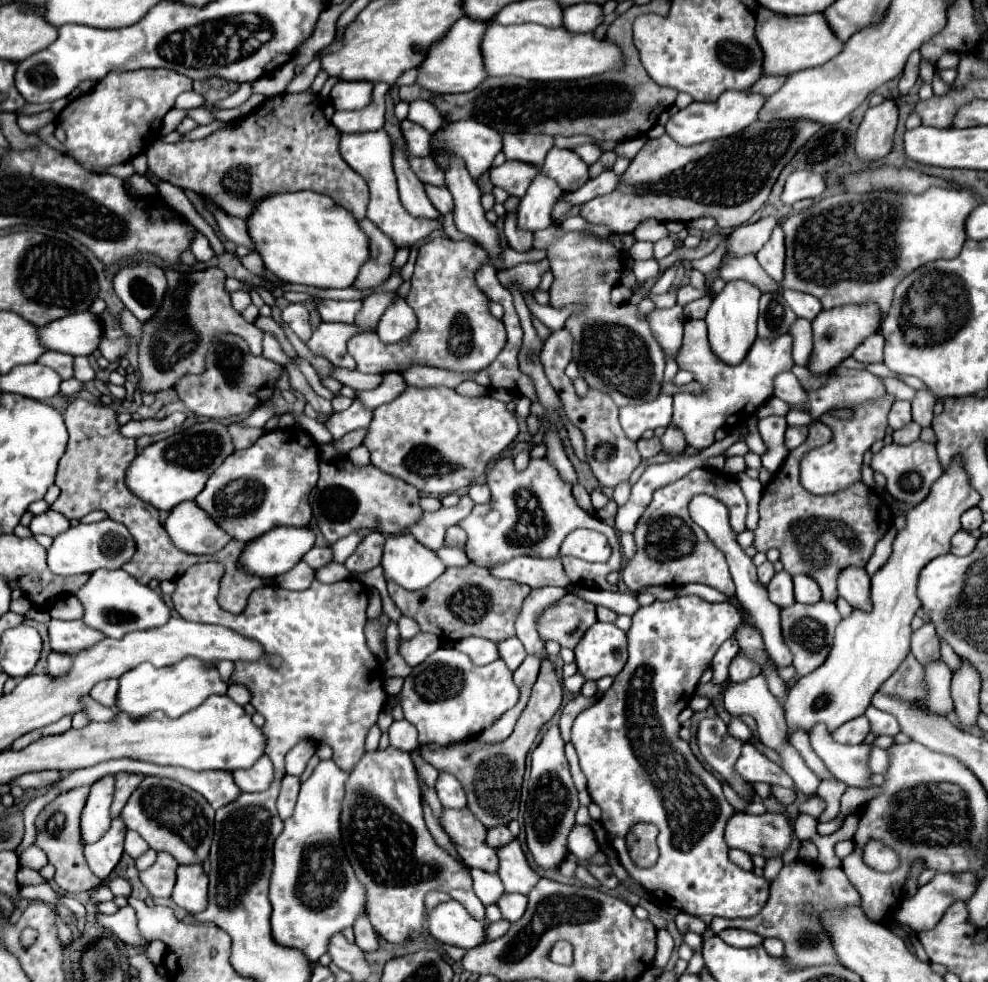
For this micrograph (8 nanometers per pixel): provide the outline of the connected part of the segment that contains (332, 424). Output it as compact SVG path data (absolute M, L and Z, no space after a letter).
M353 400L353 404L343 410L343 412L337 412L333 414L325 425L330 431L334 440L340 439L343 434L355 430L355 428L367 428L371 424L371 418L373 418L373 412L363 408L361 402Z

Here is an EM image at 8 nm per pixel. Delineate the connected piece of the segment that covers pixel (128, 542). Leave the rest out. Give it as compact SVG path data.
M103 520L97 524L77 524L53 540L51 548L47 550L47 566L57 576L91 574L99 568L117 570L131 560L133 552L135 552L133 538L129 536L123 524L117 524L113 520Z

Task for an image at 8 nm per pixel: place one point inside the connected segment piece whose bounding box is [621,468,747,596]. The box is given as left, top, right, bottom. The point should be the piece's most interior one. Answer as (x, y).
(661, 534)

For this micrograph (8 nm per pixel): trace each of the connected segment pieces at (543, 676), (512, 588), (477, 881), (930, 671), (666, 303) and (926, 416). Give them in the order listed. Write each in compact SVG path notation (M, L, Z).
M549 658L541 662L541 672L539 678L533 686L531 698L523 714L519 716L515 730L509 738L495 742L495 744L485 744L481 740L461 740L453 744L421 744L419 752L425 762L433 764L437 770L451 772L457 776L461 786L465 788L467 794L467 806L473 810L473 814L489 828L497 824L509 824L511 820L517 818L519 812L519 794L521 792L521 782L523 782L523 772L525 772L525 760L527 752L531 750L531 744L535 742L541 726L549 722L555 712L559 710L563 700L561 692L561 682L555 674L555 666L551 664Z
M469 562L463 568L447 568L429 588L421 590L421 592L409 592L405 588L401 588L399 584L387 584L389 596L395 602L395 606L409 618L413 618L419 626L421 632L431 632L435 636L439 636L441 642L457 642L461 638L467 636L481 636L493 642L505 640L515 636L515 618L521 610L523 600L529 596L531 588L525 588L523 584L517 584L513 580L497 580L495 576L489 576L487 568L475 566L473 562Z
M473 868L471 870L471 876L473 876L475 894L477 894L477 898L485 906L487 904L495 904L497 902L497 896L501 896L501 892L505 892L497 874L491 874L491 872L483 872L483 870Z
M933 662L925 666L925 680L929 686L929 700L925 700L923 704L943 716L947 716L949 712L953 712L953 702L951 702L951 670L947 668L947 664L941 662Z
M667 292L667 294L663 294L663 296L647 294L646 297L655 302L655 306L657 306L657 308L671 308L671 306L675 304L675 296L673 296L671 292Z
M917 392L915 400L913 400L913 420L915 420L921 428L931 426L933 406L935 406L935 398L933 398L929 392Z

